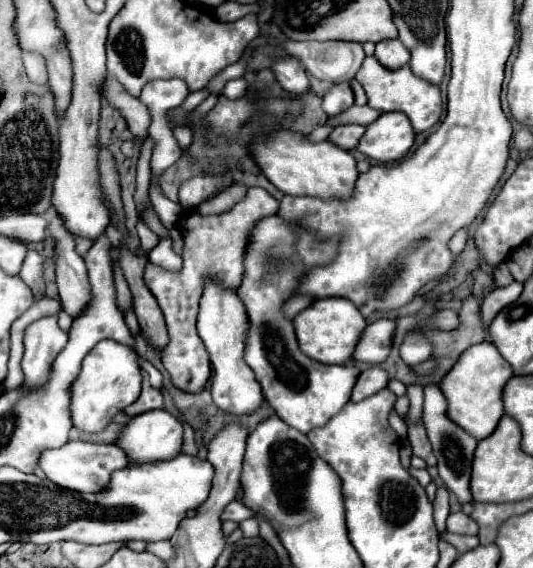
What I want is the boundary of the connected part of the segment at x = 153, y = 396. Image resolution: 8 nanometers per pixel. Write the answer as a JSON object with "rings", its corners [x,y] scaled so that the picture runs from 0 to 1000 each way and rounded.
{"rings":[[[268,655],[268,687],[265,687],[265,697],[231,722],[235,732],[253,732],[253,729],[265,729],[265,725],[276,725],[276,722],[291,722],[291,718],[306,718],[306,694],[302,687],[291,687],[283,676],[280,676],[280,658]]]}

